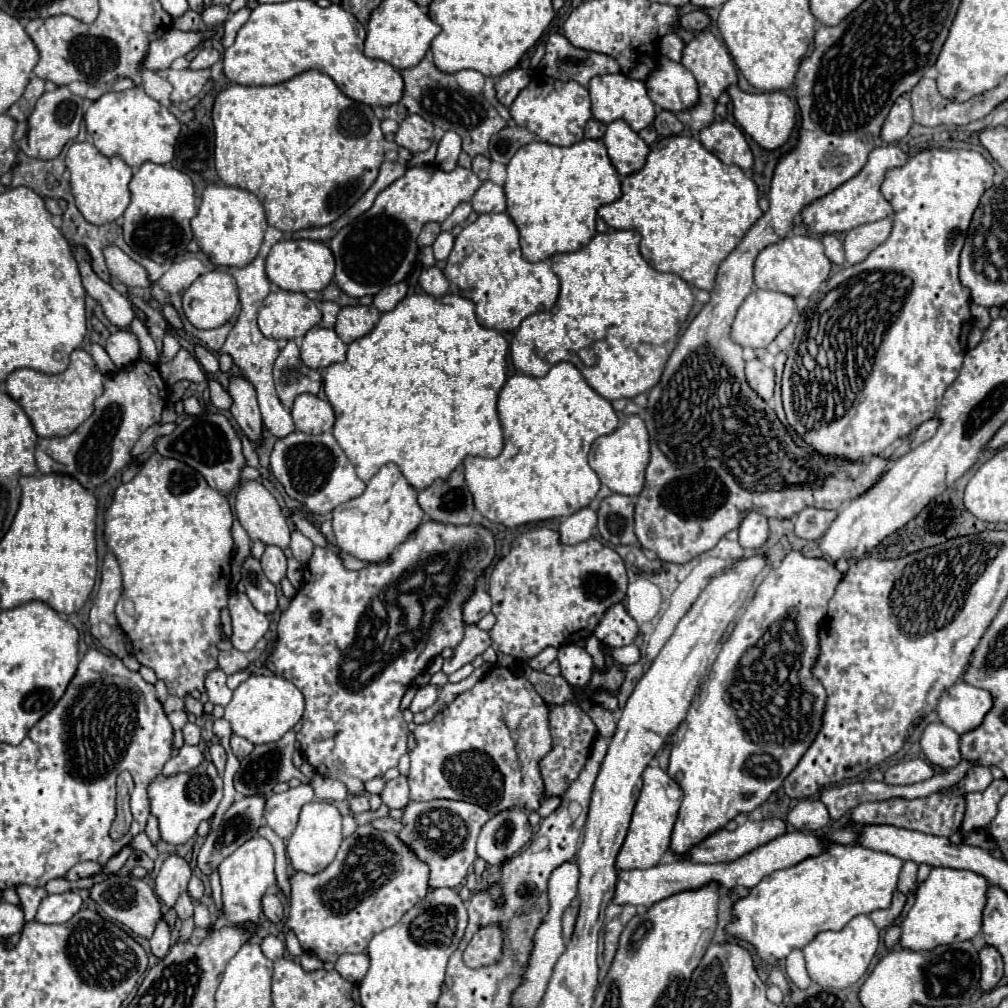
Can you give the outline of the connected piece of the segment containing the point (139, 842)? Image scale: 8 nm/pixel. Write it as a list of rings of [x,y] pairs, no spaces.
[[[138,834],[134,840],[132,840],[132,846],[134,848],[138,848],[140,852],[146,852],[152,860],[158,856],[158,850],[156,850],[156,846],[150,842],[150,838],[146,836],[146,834]]]

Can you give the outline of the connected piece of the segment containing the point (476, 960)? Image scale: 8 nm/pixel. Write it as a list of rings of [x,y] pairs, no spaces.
[[[498,926],[480,928],[464,950],[464,962],[470,968],[480,968],[498,962],[502,954],[502,932]]]

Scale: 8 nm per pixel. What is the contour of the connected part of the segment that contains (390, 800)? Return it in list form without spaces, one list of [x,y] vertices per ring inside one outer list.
[[[398,776],[396,780],[388,780],[384,790],[380,792],[382,804],[386,804],[388,808],[404,808],[410,798],[408,798],[408,782],[404,776]]]

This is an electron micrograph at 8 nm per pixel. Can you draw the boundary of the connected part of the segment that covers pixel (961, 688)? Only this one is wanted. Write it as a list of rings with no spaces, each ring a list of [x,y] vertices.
[[[960,680],[950,690],[946,690],[946,694],[942,694],[938,718],[958,734],[966,734],[984,722],[984,716],[992,710],[992,706],[994,696],[988,690]]]

